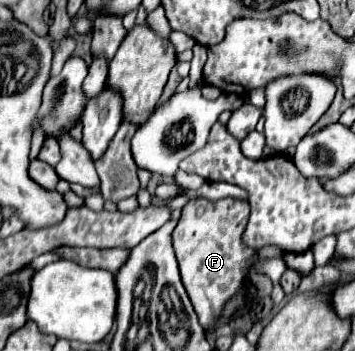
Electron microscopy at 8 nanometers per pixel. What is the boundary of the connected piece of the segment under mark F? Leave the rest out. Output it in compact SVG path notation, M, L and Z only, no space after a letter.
M192 198L182 208L178 226L172 232L172 248L178 258L184 288L192 300L200 324L214 330L214 320L220 316L224 302L242 286L250 256L256 252L242 244L240 236L248 224L250 204L236 198L222 198L218 202L206 198Z

